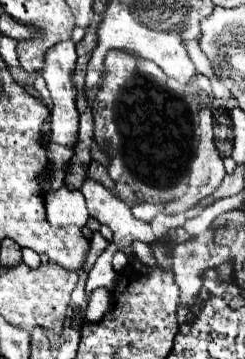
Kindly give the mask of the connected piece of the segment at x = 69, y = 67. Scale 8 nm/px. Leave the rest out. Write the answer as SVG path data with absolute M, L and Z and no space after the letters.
M73 41L57 43L45 53L41 73L47 81L47 89L51 91L51 99L53 99L51 141L63 141L63 143L75 141L75 135L77 135L77 129L79 129L79 111L75 107L75 87L71 83L71 71L75 69L75 61L77 61L77 53L75 53L75 43Z

